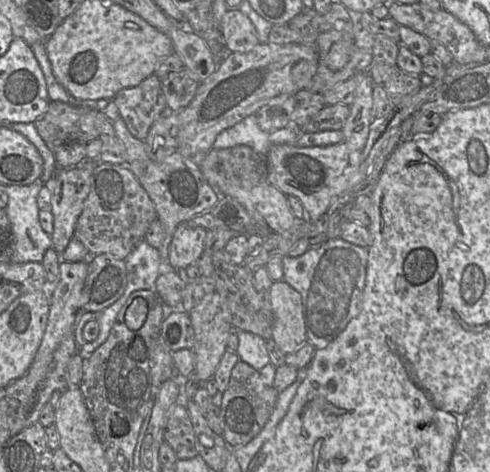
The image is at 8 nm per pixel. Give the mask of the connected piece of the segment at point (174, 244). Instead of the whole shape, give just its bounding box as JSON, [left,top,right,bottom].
[167,222,206,270]

